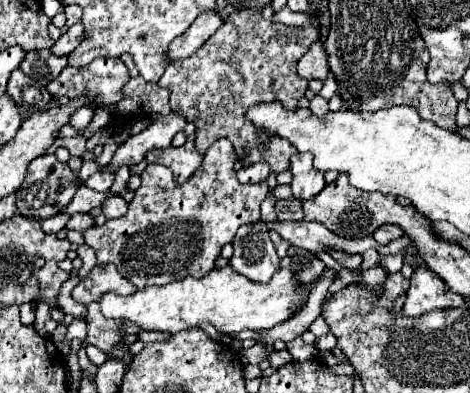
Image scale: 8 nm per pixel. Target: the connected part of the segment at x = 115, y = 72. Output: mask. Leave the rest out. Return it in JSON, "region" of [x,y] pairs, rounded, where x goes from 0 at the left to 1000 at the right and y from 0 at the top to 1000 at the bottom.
{"region":[[[204,148],[179,173],[153,173],[153,168],[136,173],[132,188],[102,214],[102,234],[111,244],[187,244],[187,249],[213,244],[213,260],[230,270],[260,249],[255,229],[272,204],[277,204],[272,173],[255,148]]]}

